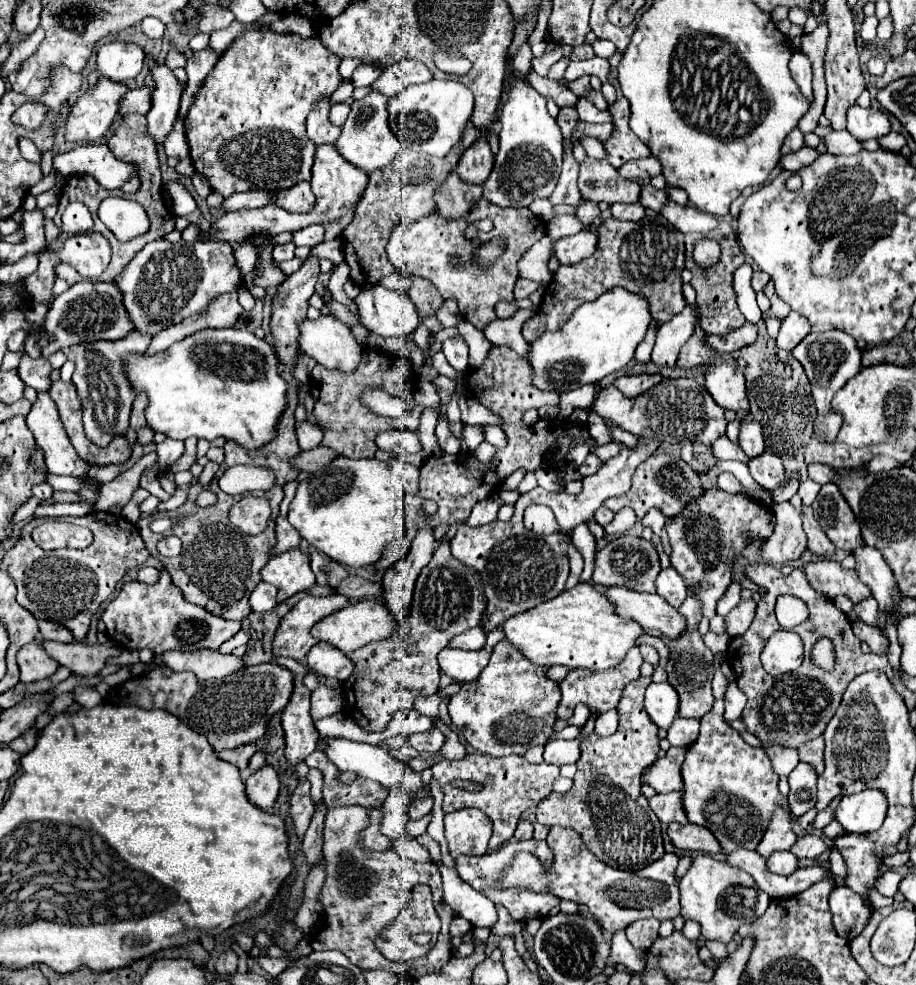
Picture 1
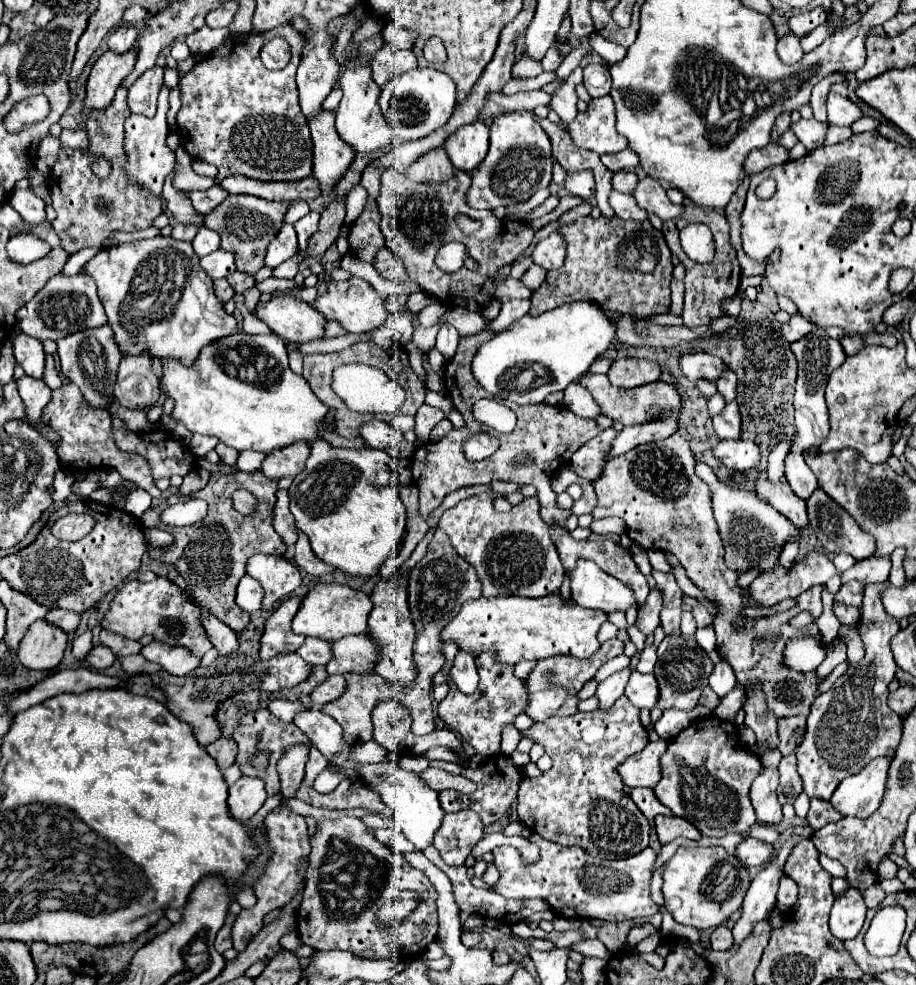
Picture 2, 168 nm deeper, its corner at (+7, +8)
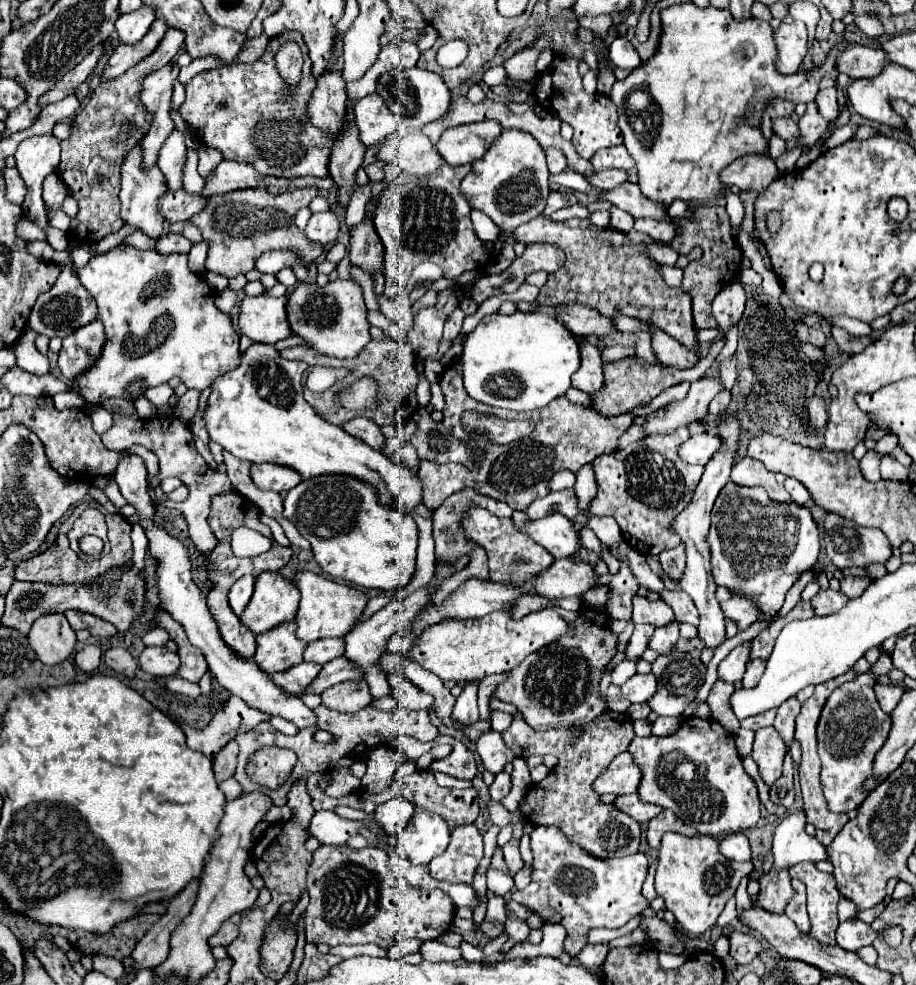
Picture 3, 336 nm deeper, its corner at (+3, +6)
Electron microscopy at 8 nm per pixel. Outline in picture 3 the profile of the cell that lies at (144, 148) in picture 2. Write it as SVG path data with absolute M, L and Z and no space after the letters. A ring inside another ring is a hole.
M137 144L129 152L127 160L121 166L121 192L119 192L121 218L123 218L125 226L133 226L135 230L143 232L145 236L157 240L161 236L161 230L163 230L163 218L157 210L157 200L167 192L167 182L159 170L159 166L143 170L141 160L143 160L143 148L141 148L141 144Z

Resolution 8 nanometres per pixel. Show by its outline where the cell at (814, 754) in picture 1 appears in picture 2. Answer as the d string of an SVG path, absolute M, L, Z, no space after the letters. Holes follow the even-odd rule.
M791 716L791 718L779 718L777 722L779 722L779 738L781 738L779 752L783 756L789 756L797 750L797 740L805 734L807 720L805 716Z

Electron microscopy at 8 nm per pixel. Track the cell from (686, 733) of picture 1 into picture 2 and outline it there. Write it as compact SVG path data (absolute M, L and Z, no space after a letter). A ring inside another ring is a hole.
M697 704L691 712L681 712L681 710L663 710L663 716L655 722L655 732L663 740L673 740L673 736L679 736L679 732L685 730L693 720L697 718L707 718L713 714L707 706Z

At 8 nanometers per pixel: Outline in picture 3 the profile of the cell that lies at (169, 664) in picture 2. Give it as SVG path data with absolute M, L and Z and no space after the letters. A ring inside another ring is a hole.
M147 646L139 656L139 666L153 676L169 676L177 672L179 656L175 652L169 652L165 646Z

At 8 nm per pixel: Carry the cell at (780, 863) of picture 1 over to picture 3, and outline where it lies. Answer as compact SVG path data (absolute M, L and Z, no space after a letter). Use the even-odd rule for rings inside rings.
M727 834L725 838L719 840L721 846L721 854L725 854L725 858L729 860L737 860L737 862L747 862L751 860L751 848L749 848L749 840L745 834Z

